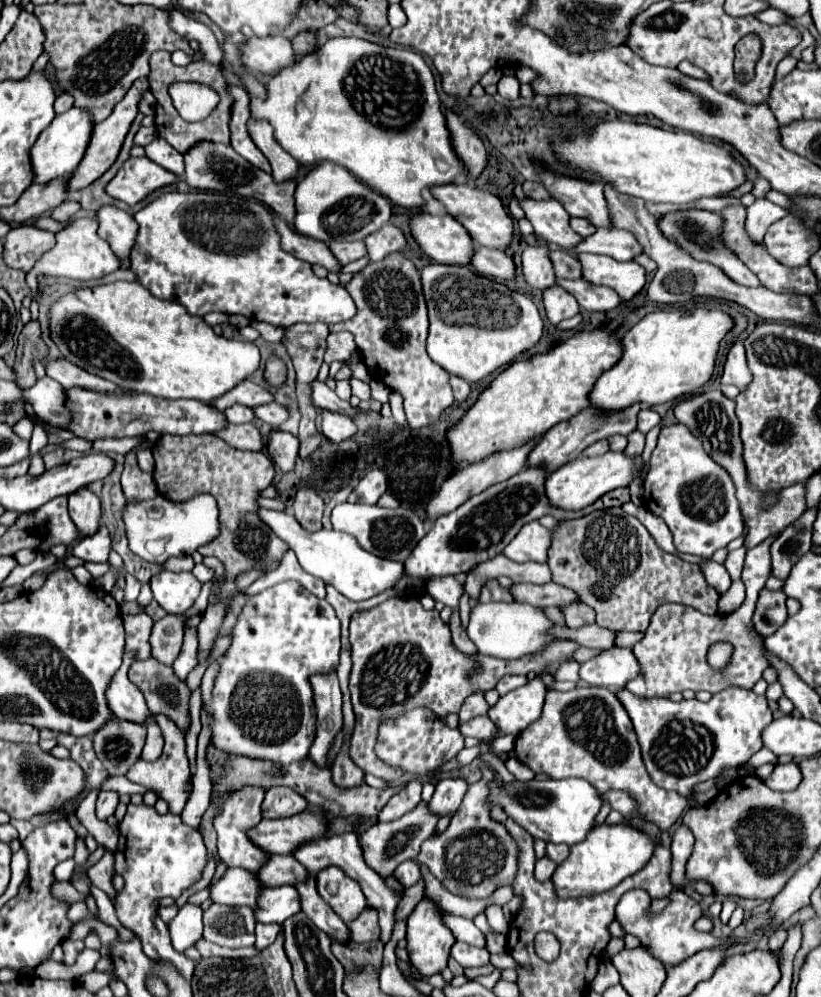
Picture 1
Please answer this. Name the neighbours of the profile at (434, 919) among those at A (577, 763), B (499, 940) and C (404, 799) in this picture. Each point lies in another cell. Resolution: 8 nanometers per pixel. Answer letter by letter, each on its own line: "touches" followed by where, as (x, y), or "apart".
A: apart
B: apart
C: apart

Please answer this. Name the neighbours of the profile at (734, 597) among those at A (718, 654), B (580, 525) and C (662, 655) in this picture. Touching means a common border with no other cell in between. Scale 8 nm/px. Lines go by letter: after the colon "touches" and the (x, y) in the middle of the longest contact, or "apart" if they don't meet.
A: apart
B: touches (717, 604)
C: touches (741, 603)

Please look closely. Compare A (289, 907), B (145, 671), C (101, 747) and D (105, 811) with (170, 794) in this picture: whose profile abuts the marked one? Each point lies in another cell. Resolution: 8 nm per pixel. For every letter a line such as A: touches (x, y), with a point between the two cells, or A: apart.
A: apart
B: touches (171, 722)
C: touches (132, 766)
D: apart

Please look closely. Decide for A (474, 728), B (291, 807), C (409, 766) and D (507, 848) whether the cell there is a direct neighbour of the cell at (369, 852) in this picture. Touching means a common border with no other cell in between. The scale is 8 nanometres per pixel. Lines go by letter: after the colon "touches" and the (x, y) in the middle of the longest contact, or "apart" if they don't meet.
A: apart
B: apart
C: apart
D: touches (421, 844)

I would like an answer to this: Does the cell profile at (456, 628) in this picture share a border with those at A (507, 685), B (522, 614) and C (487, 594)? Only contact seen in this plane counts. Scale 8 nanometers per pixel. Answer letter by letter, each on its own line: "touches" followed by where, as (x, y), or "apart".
A: apart
B: touches (471, 640)
C: apart

